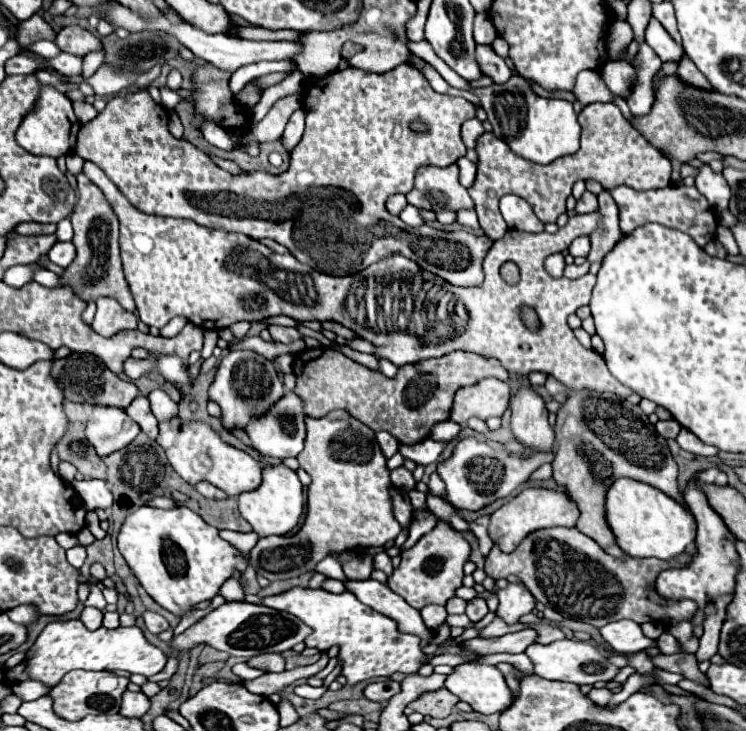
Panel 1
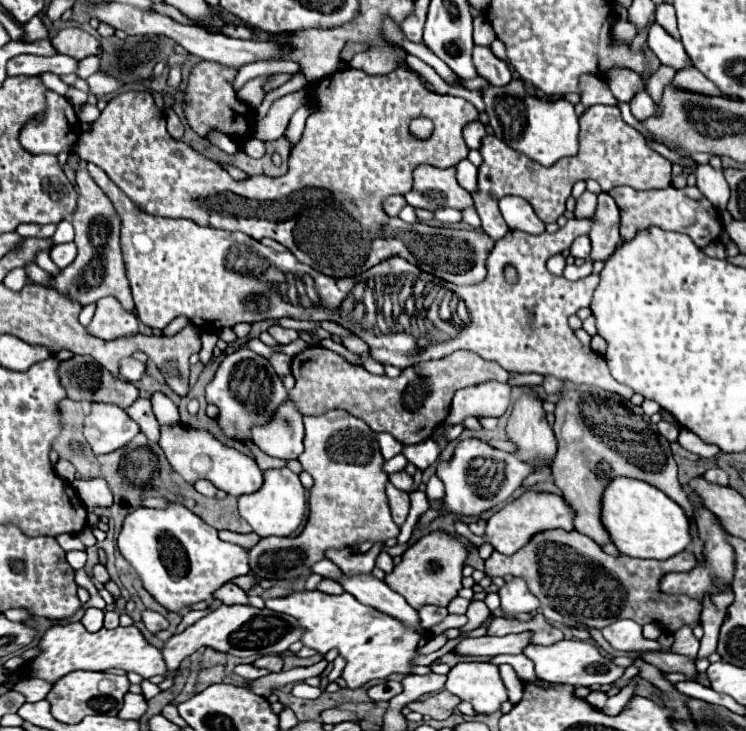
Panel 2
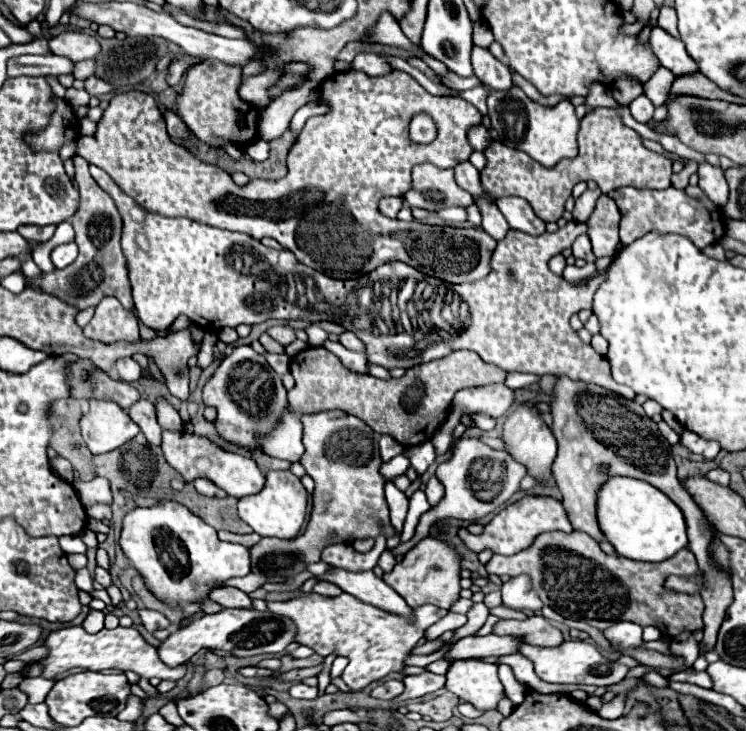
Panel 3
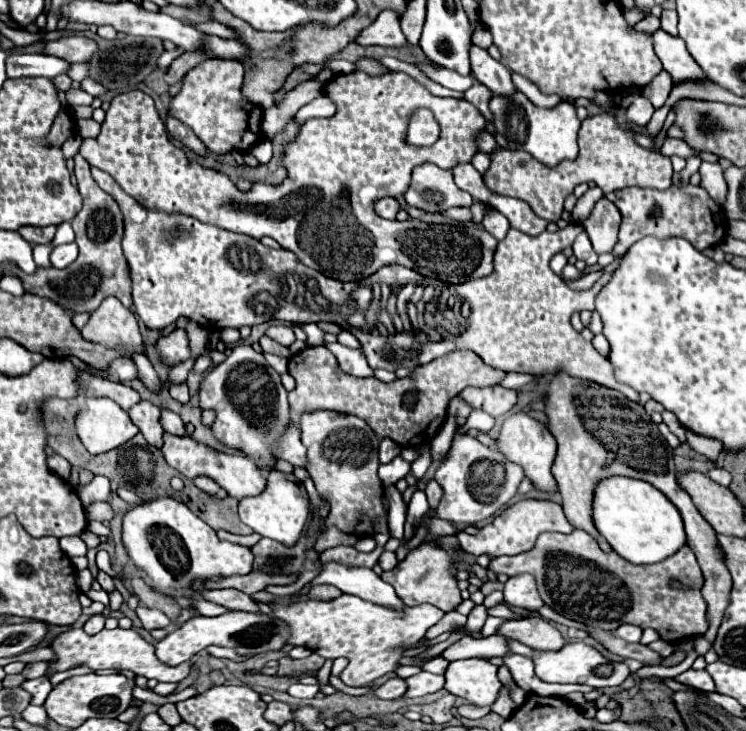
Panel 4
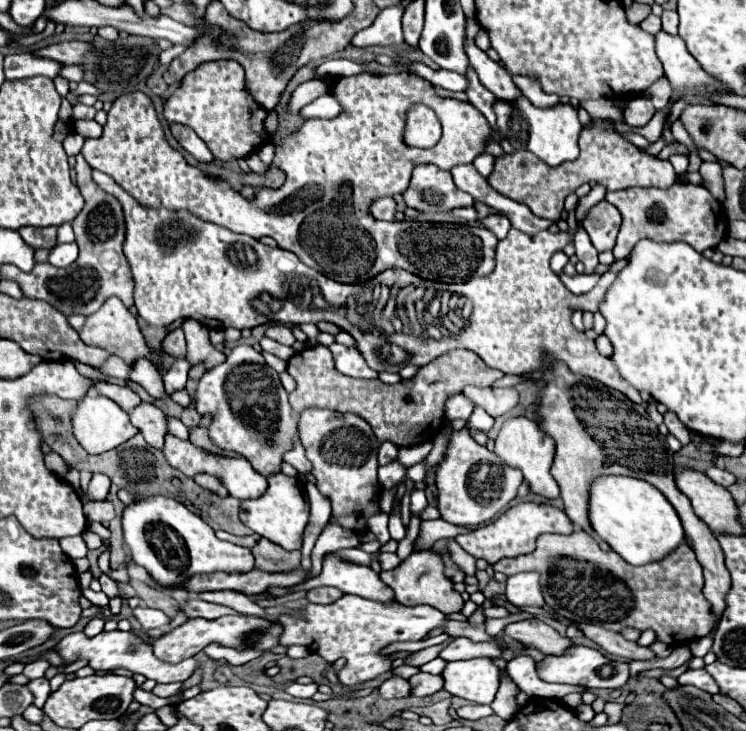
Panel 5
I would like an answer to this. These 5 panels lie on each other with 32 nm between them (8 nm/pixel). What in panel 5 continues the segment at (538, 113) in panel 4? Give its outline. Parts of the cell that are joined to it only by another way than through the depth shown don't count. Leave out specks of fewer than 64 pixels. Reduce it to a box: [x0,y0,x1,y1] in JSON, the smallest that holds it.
[492,96,582,166]

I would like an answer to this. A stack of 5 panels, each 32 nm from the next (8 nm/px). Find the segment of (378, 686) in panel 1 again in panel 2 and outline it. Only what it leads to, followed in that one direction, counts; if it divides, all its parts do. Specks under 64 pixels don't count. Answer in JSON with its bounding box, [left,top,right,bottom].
[368,682,402,702]

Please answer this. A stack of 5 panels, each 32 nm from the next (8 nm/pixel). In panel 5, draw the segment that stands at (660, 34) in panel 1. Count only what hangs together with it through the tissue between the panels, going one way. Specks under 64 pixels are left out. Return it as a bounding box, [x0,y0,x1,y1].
[654,32,728,94]

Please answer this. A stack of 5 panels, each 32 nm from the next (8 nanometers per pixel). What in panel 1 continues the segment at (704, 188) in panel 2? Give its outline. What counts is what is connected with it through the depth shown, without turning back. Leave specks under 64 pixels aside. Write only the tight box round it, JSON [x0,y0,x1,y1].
[696,166,730,208]

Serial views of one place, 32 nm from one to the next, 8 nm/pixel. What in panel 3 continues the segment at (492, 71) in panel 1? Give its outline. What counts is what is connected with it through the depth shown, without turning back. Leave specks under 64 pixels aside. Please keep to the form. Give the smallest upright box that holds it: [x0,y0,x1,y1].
[472,46,512,90]

